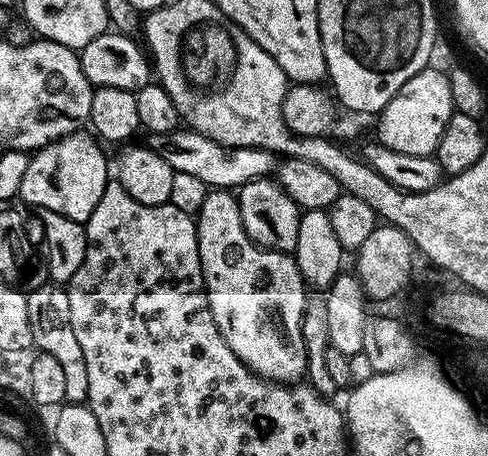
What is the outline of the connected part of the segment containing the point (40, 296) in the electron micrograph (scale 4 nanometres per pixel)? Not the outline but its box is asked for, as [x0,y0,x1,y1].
[26,284,90,404]

